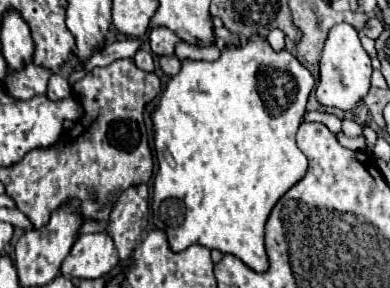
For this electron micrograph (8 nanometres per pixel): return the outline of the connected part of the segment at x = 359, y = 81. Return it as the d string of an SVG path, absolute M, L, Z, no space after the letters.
M339 23L329 31L323 55L321 55L321 77L317 85L317 101L327 107L339 107L341 111L353 109L371 87L371 59L361 47L359 31L349 23Z

